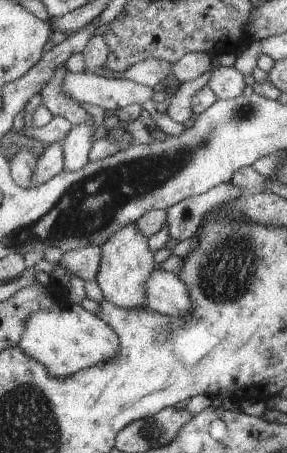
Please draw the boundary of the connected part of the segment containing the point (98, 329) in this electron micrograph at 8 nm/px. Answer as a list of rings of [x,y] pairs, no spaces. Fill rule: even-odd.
[[[58,301],[51,308],[31,312],[25,324],[25,330],[17,346],[21,350],[39,360],[49,376],[71,376],[78,370],[107,362],[117,353],[122,352],[122,336],[115,334],[111,326],[107,326],[99,316],[87,312],[81,305]]]

